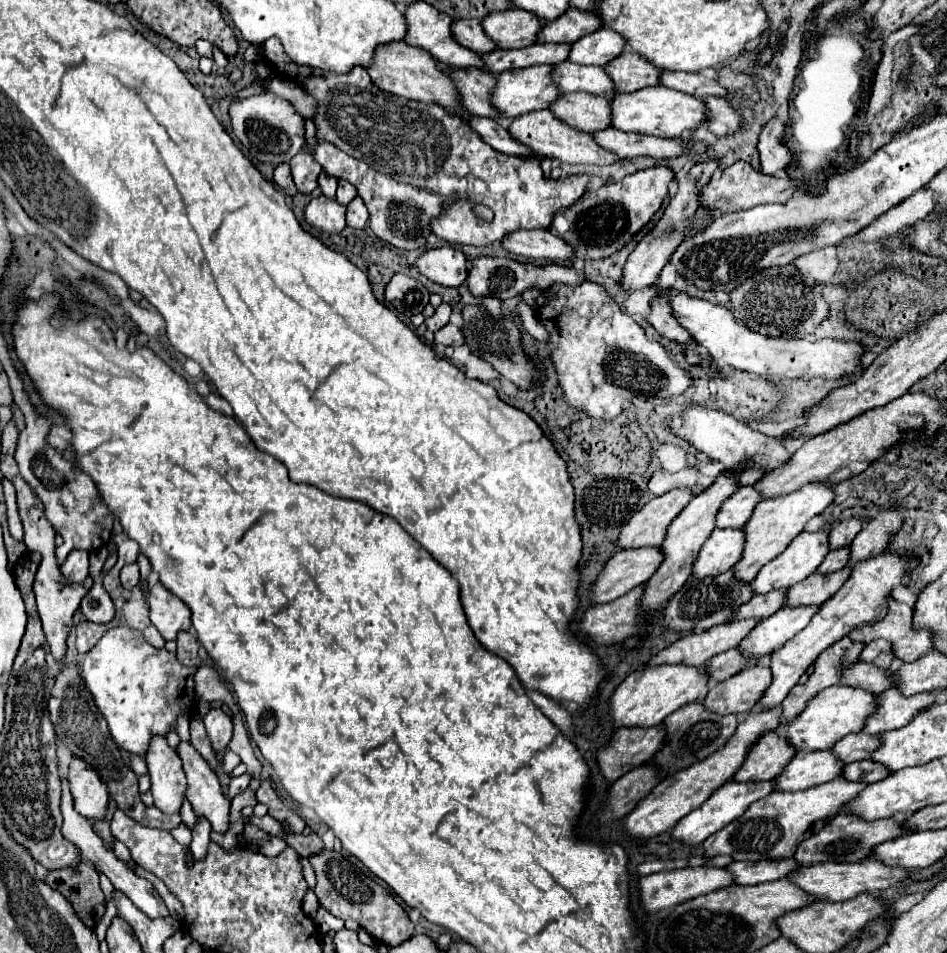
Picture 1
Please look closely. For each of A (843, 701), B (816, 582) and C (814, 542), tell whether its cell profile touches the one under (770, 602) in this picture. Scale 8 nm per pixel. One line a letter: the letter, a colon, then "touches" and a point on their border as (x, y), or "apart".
A: apart
B: touches (784, 597)
C: touches (768, 591)

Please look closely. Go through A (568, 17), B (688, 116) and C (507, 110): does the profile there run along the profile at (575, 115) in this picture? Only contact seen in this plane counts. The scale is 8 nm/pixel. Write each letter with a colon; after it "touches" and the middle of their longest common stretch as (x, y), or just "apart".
A: apart
B: touches (609, 112)
C: touches (553, 100)

